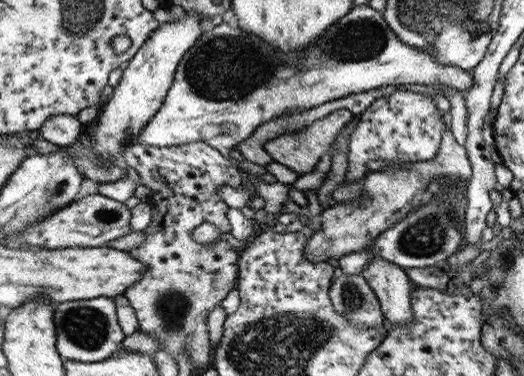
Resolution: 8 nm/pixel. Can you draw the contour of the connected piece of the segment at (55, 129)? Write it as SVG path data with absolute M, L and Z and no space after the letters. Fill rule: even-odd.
M66 114L50 117L46 122L42 122L42 126L38 130L43 140L59 147L72 145L82 136L83 132L84 125L78 122L77 116Z

